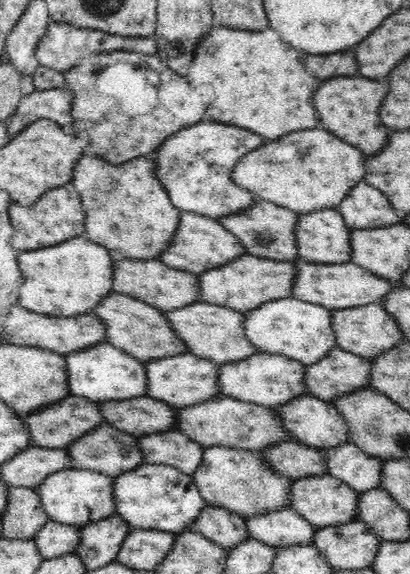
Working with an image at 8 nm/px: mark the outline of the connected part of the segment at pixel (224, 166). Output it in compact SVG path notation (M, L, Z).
M192 124L168 136L156 152L156 176L164 184L172 204L180 211L219 219L251 207L256 196L233 183L233 168L246 152L262 146L254 132L224 124Z

